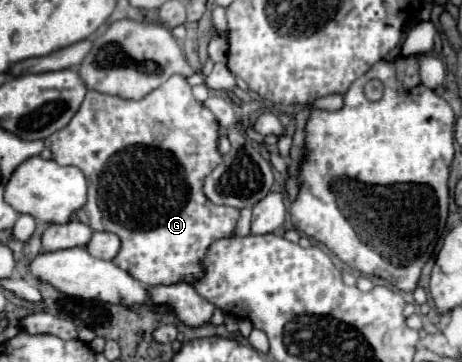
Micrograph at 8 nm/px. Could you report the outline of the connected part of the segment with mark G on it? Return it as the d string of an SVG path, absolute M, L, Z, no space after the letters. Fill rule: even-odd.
M172 75L162 87L154 89L140 101L88 91L84 105L78 109L70 123L52 133L46 141L52 159L60 165L78 167L88 179L88 201L82 209L74 211L70 221L80 221L94 231L116 233L122 241L114 263L130 273L134 279L150 285L170 285L202 277L200 259L212 241L228 237L240 215L238 209L218 207L208 203L202 193L204 177L222 161L218 153L218 121L212 111L192 97L192 89L184 75Z

